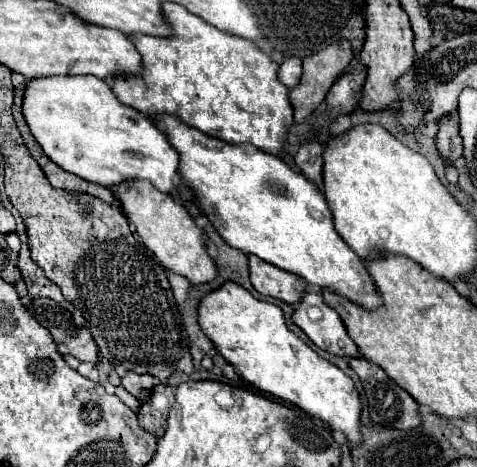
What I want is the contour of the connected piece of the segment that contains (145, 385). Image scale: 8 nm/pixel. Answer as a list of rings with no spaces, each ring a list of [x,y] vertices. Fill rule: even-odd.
[[[126,372],[126,376],[122,378],[122,386],[134,396],[138,398],[140,402],[148,402],[150,400],[150,394],[152,394],[152,388],[156,386],[156,378],[144,374],[134,374],[134,372]]]

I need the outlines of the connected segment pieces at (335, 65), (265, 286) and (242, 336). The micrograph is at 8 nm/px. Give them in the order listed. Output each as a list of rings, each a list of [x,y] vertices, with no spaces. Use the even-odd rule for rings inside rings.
[[[348,40],[334,42],[328,48],[320,50],[318,54],[304,58],[304,74],[302,74],[298,86],[290,88],[290,92],[288,92],[290,94],[290,102],[292,102],[292,108],[294,108],[294,122],[296,124],[308,120],[318,110],[318,106],[324,102],[324,96],[328,94],[330,86],[350,66],[350,62],[352,62],[352,48],[350,48]]]
[[[250,256],[250,282],[262,296],[276,298],[286,304],[298,304],[306,288],[306,282],[296,278],[296,274],[288,274],[256,256]]]
[[[228,280],[200,300],[198,324],[222,358],[252,386],[300,406],[310,416],[324,420],[332,430],[340,430],[346,442],[360,444],[362,404],[354,382],[288,330],[276,304],[256,300],[248,290]]]

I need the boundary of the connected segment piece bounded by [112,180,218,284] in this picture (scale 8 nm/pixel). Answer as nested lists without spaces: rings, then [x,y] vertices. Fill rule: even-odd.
[[[130,180],[112,186],[112,194],[116,200],[120,200],[124,216],[136,228],[136,234],[142,238],[144,246],[154,252],[166,270],[184,276],[192,284],[204,284],[216,278],[216,264],[204,250],[204,232],[194,224],[186,208],[178,204],[174,196],[156,190],[150,182],[144,180]]]

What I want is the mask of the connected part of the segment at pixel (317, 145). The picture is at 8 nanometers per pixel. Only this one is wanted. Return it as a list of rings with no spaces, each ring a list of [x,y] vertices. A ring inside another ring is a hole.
[[[322,136],[300,146],[300,150],[294,156],[294,162],[302,170],[302,174],[322,190],[322,164],[324,164],[324,160],[322,160]]]

